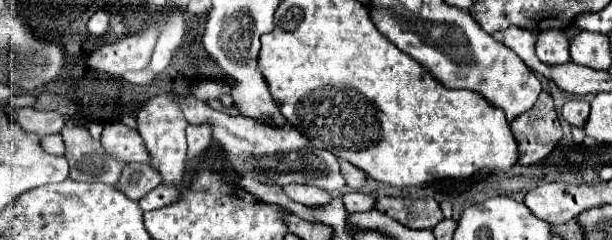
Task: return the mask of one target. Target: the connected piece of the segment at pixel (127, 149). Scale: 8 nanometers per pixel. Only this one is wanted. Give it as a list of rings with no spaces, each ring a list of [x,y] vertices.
[[[108,123],[102,131],[100,141],[102,141],[104,151],[122,163],[130,163],[130,161],[146,163],[148,161],[144,141],[138,135],[138,131],[122,123]]]

